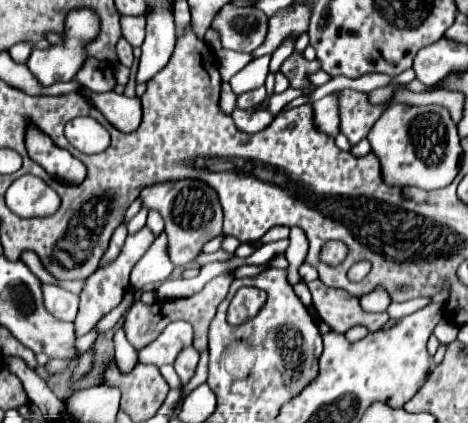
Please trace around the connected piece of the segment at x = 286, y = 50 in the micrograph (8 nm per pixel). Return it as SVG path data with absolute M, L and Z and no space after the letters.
M290 39L290 43L282 43L282 47L272 55L272 67L270 67L270 71L278 73L280 65L292 55L292 51L294 51L294 39Z

